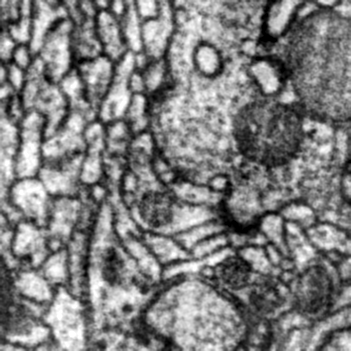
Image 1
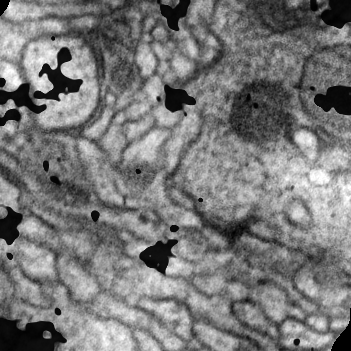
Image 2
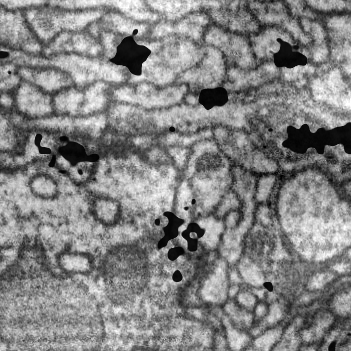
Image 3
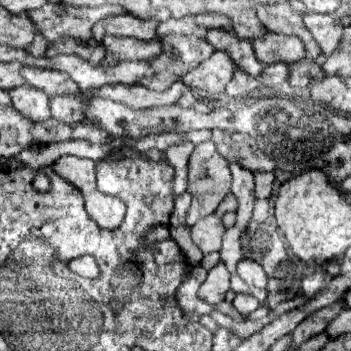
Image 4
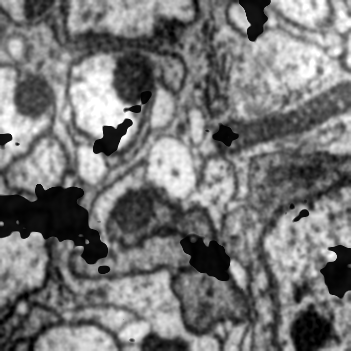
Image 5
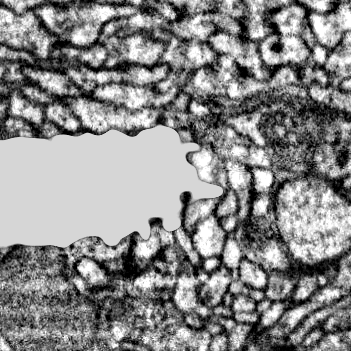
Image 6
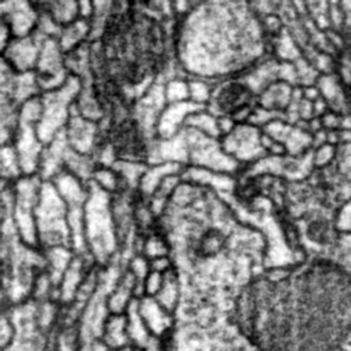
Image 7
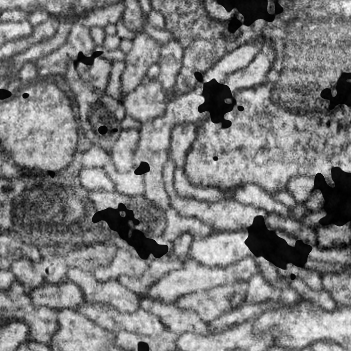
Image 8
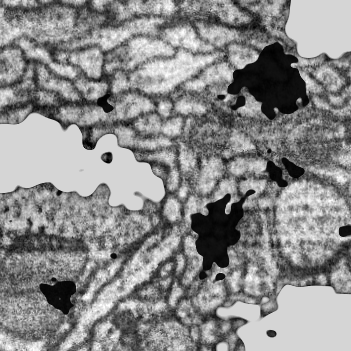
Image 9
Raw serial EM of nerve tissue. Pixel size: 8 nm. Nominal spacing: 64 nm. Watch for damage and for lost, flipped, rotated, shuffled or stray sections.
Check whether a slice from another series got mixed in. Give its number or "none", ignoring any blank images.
5

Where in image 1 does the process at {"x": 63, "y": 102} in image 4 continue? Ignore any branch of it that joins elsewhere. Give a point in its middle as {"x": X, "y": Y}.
{"x": 98, "y": 75}

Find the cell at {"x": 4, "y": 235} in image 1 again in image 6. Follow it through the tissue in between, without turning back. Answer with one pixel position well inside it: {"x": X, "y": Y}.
{"x": 293, "y": 21}

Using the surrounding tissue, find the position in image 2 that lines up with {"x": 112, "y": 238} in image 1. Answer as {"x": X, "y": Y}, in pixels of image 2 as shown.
{"x": 90, "y": 198}

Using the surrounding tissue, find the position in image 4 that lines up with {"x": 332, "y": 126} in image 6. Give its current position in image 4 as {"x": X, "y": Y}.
{"x": 332, "y": 126}

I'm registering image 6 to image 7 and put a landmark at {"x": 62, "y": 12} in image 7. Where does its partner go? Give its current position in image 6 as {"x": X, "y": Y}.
{"x": 340, "y": 63}

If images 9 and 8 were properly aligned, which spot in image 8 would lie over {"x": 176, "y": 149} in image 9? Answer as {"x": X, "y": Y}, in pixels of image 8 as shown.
{"x": 175, "y": 202}

